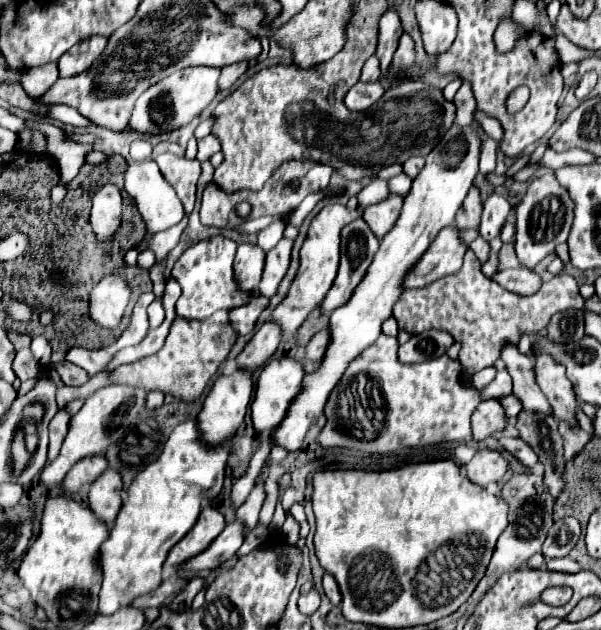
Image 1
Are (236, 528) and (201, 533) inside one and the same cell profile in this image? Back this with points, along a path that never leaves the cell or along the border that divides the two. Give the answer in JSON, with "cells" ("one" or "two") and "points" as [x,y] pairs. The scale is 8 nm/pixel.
{"cells":"two","points":[[178,567],[188,559],[192,559],[201,552],[206,551],[210,547],[211,542],[223,532],[226,524]]}

